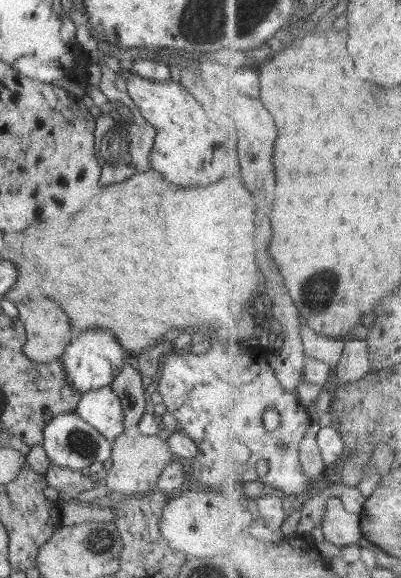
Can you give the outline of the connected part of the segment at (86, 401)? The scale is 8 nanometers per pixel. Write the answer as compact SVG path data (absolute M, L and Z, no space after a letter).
M110 386L82 393L74 412L111 442L124 434L123 406Z

